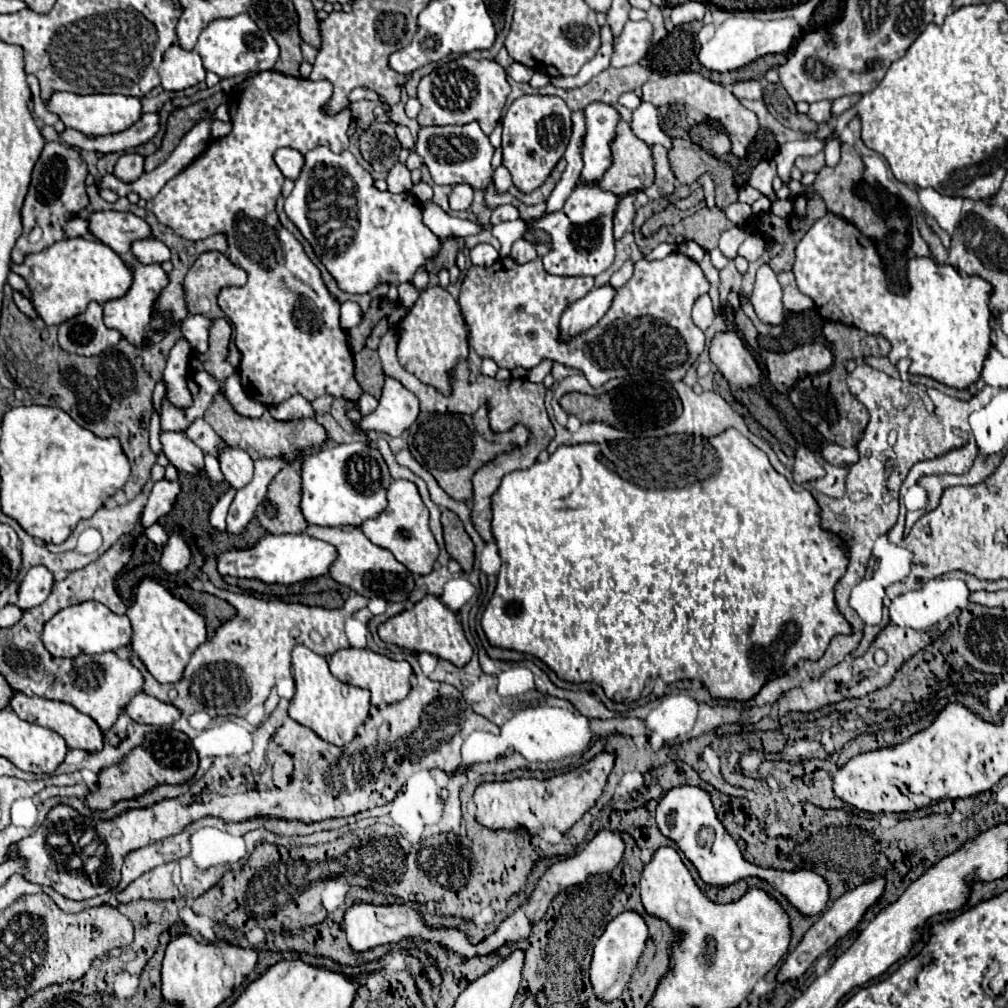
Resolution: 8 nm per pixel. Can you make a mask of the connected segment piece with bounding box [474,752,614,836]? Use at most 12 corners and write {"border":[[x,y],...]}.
{"border":[[614,754],[548,780],[474,792],[488,830],[564,834],[596,804]]}

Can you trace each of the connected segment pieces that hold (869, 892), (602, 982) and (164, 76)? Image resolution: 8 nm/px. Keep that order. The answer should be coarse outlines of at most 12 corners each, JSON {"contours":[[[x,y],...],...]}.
{"contours":[[[884,878],[846,892],[788,954],[776,982],[800,978],[882,896]],[[636,912],[598,938],[590,984],[598,1000],[624,992],[648,938]],[[172,44],[158,74],[164,90],[178,92],[202,82],[198,52]]]}

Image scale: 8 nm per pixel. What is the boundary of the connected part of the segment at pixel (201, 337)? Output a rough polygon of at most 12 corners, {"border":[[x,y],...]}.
{"border":[[186,316],[174,324],[194,352],[206,352],[212,320]]}

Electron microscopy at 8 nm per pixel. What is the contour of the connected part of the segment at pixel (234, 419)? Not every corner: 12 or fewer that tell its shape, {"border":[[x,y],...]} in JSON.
{"border":[[218,396],[204,420],[252,460],[302,462],[322,448],[314,420],[276,422],[266,410],[244,418]]}

